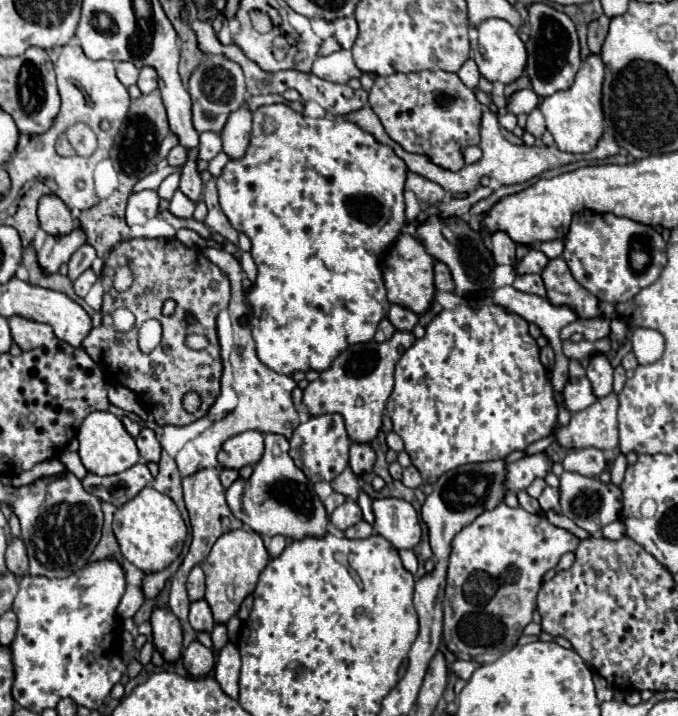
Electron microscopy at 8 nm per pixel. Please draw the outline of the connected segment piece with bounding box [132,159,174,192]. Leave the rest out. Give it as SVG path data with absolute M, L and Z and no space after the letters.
M167 159L159 161L156 164L156 172L152 172L152 174L146 176L146 178L142 178L142 180L132 188L132 192L140 192L140 190L156 190L156 188L160 186L160 182L162 182L168 174L174 172L174 168L167 165L169 165Z

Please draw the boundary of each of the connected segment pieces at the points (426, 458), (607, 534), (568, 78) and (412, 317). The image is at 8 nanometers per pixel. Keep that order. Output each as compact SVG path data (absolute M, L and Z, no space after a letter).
M458 304L454 310L442 310L428 326L426 326L426 336L416 340L414 346L410 350L406 350L402 354L402 358L396 364L396 374L394 374L394 392L388 398L386 404L386 412L392 418L394 424L394 432L404 440L404 450L408 452L408 456L412 458L412 464L418 468L418 472L422 474L424 480L428 482L436 482L442 474L446 474L448 470L454 470L458 466L464 464L476 464L476 462L488 462L488 460L498 460L498 458L506 458L510 452L514 450L526 450L532 442L548 436L554 428L558 428L556 422L556 402L552 396L552 384L546 380L546 370L540 364L538 358L538 344L536 340L528 334L528 322L516 314L510 314L508 310L504 310L498 304L484 304L478 308L470 308L468 304Z
M612 522L608 526L604 526L602 536L608 540L620 540L624 536L624 524L622 522Z
M532 4L528 8L528 30L530 38L526 42L528 48L526 76L530 78L532 90L538 96L550 96L552 92L568 90L582 64L574 22L564 12L558 12L548 4Z
M396 304L388 312L388 320L392 322L392 326L396 330L404 330L404 332L412 332L414 326L418 324L418 316L412 310L402 308L402 306L396 306Z

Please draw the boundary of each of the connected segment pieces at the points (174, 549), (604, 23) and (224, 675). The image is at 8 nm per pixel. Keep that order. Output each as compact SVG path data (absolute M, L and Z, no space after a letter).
M146 486L134 500L116 510L112 528L120 544L122 556L144 574L162 572L164 568L168 568L180 556L188 538L188 528L176 504L152 486Z
M600 16L596 22L590 24L590 28L588 28L588 48L590 48L592 54L600 54L600 46L604 44L604 38L608 34L608 26L610 26L608 16Z
M226 644L218 652L218 662L214 668L214 678L218 680L224 694L232 700L238 698L238 678L240 678L240 652L234 644Z

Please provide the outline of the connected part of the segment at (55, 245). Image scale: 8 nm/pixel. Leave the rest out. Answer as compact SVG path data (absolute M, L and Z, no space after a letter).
M78 226L68 236L48 236L42 250L38 252L40 266L44 266L44 270L48 270L48 274L58 272L62 262L68 262L68 258L72 258L72 254L82 244L84 244L84 232Z

